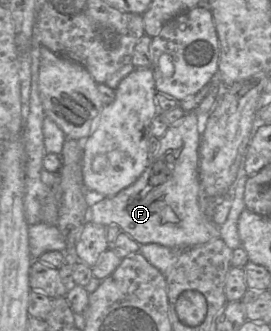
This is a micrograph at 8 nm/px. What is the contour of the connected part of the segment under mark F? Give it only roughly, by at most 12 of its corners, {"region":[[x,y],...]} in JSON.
{"region":[[198,115],[159,138],[133,184],[88,220],[139,245],[219,238],[198,203]]}

